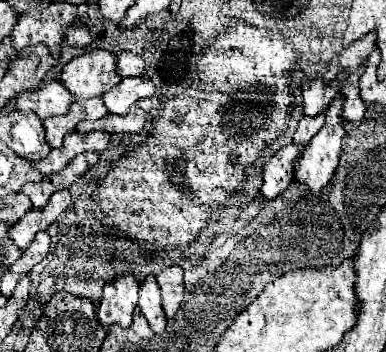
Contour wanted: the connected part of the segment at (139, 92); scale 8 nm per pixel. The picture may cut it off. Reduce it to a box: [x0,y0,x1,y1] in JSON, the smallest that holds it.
[103,76,155,114]

